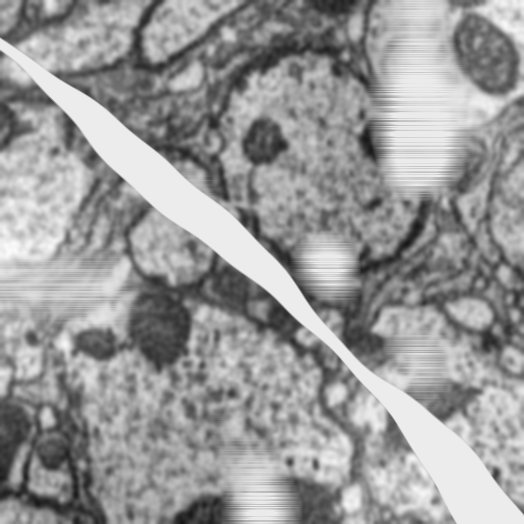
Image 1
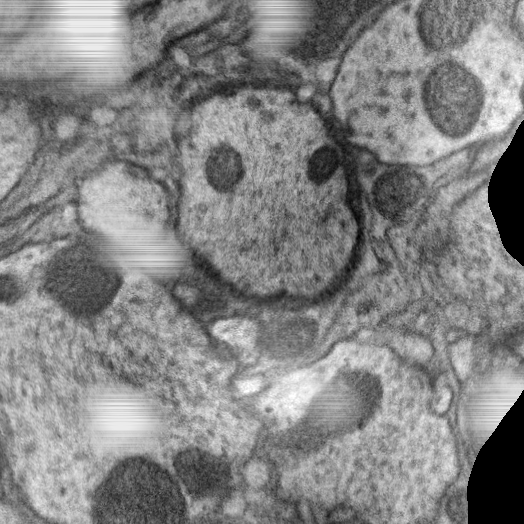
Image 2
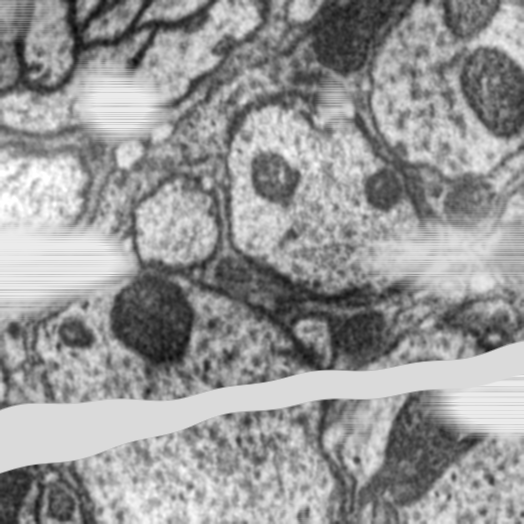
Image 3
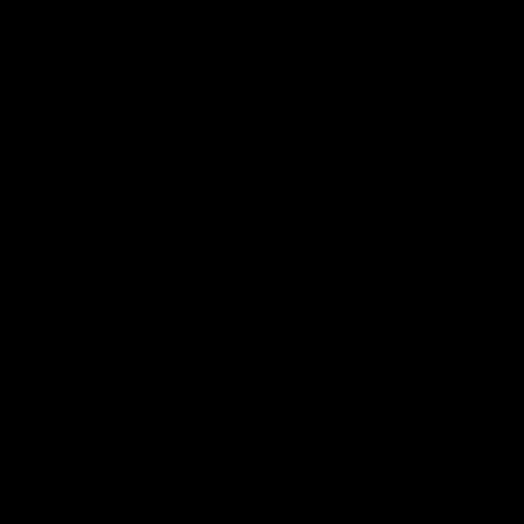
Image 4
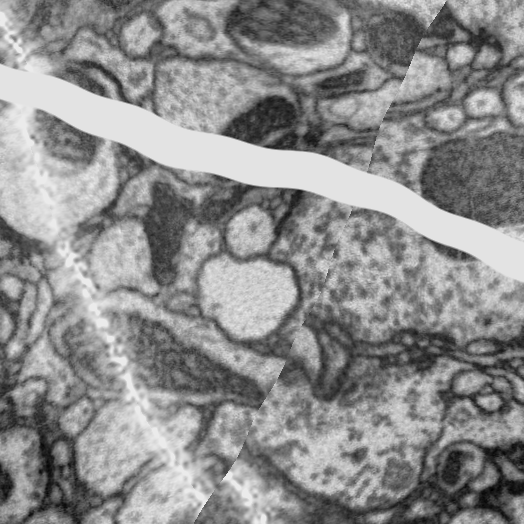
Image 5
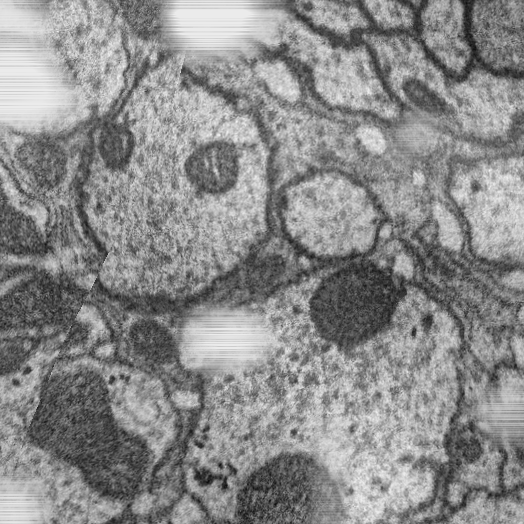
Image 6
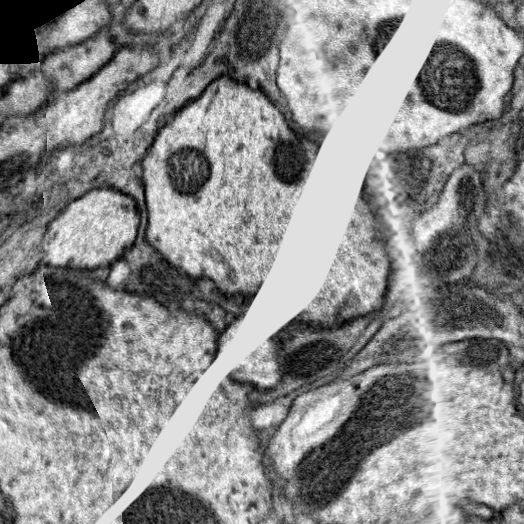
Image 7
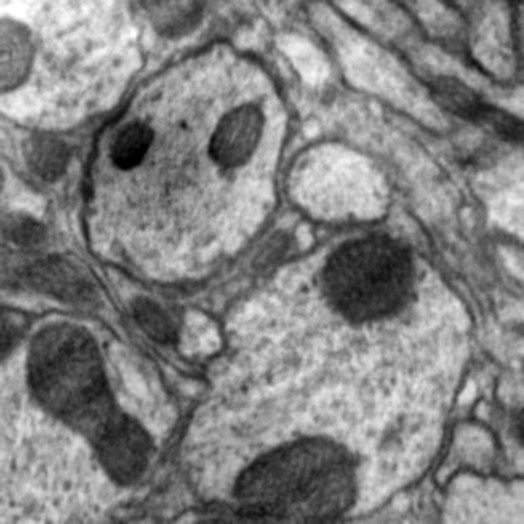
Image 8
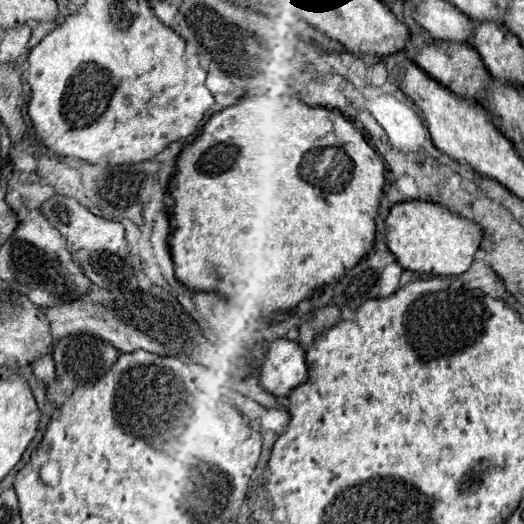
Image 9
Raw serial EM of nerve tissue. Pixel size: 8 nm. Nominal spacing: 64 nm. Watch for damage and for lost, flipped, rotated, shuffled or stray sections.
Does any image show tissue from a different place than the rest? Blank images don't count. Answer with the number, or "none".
5

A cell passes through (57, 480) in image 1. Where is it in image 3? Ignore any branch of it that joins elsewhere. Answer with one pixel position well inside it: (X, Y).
(62, 520)

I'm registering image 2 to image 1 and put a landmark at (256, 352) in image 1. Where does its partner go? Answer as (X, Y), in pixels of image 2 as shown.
(171, 331)

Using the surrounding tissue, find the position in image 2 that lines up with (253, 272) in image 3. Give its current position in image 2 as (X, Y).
(187, 266)

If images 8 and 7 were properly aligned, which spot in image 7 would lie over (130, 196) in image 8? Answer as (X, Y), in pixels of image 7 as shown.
(281, 211)

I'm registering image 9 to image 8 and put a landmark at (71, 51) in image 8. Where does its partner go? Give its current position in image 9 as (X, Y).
(147, 91)

